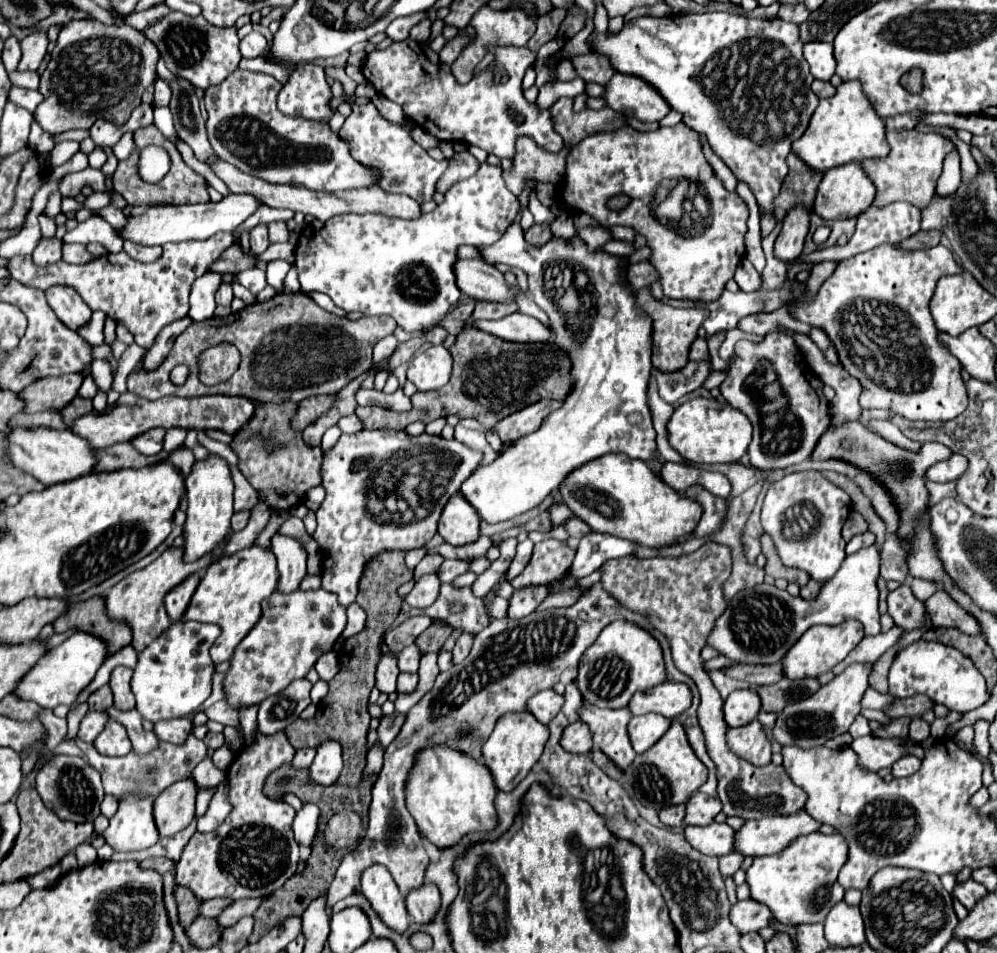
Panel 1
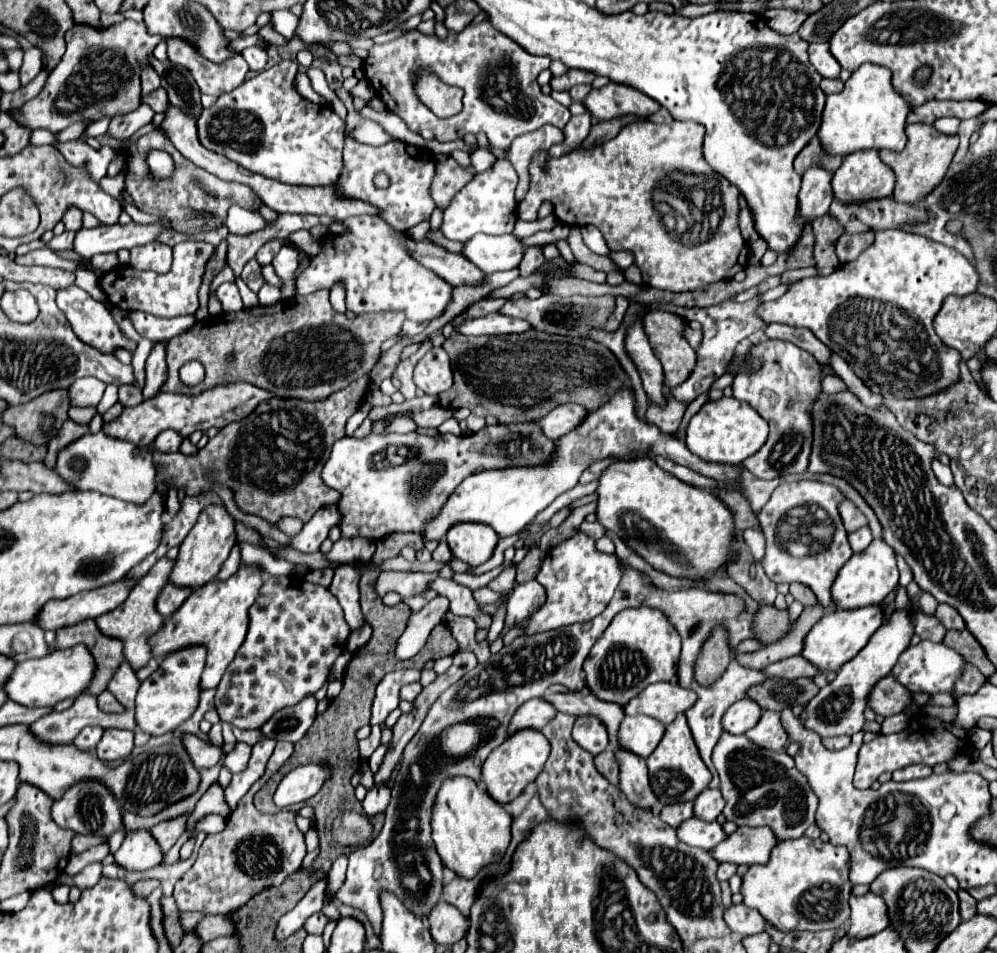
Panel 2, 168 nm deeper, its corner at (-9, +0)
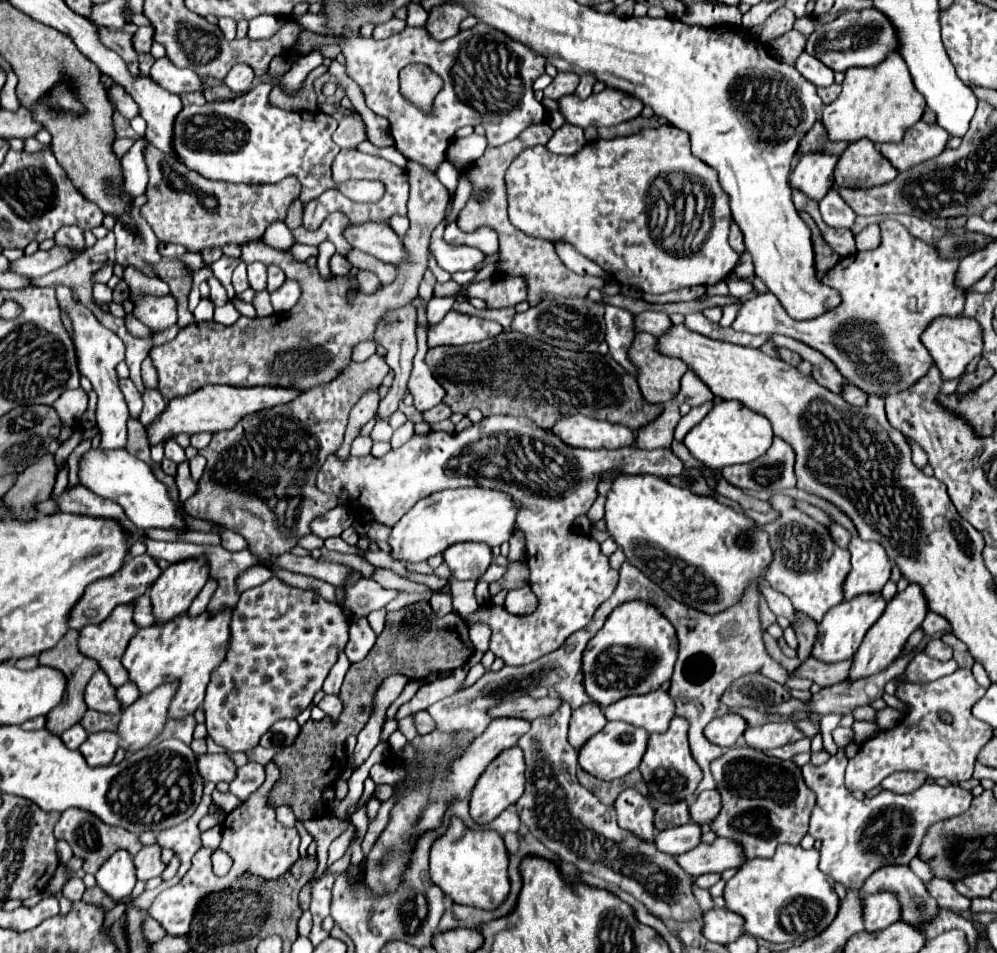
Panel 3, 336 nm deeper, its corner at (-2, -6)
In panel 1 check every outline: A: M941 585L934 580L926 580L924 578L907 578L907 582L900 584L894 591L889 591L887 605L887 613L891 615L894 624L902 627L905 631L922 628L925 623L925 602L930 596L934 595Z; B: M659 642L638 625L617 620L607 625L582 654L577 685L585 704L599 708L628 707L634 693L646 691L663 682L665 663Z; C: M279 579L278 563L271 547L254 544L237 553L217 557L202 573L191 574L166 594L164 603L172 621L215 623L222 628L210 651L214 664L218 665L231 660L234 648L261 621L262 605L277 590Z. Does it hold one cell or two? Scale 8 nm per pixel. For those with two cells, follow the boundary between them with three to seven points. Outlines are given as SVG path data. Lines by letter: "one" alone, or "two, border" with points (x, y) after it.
A: two, border (907, 582), (911, 592), (924, 602)
B: one
C: two, border (202, 573), (189, 600), (189, 604), (181, 617), (182, 619)

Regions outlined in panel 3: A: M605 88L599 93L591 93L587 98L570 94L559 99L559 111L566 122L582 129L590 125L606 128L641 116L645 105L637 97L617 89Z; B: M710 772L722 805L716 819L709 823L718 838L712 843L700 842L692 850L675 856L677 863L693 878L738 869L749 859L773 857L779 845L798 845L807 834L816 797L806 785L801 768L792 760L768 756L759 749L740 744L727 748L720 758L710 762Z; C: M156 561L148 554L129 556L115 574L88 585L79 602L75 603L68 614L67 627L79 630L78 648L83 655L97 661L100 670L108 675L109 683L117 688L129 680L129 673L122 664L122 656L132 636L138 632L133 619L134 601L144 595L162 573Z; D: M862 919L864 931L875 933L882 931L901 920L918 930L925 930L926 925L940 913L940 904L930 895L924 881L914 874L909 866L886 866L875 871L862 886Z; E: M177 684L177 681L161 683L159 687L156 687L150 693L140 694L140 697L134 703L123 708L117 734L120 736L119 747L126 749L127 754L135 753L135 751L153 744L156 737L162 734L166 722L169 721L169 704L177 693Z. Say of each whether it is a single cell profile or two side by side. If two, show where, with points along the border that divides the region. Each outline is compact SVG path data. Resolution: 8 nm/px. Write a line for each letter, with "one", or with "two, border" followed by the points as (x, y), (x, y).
A: one
B: two, border (718, 837), (733, 838), (743, 848), (745, 860)
C: two, border (133, 602), (119, 604), (104, 620), (95, 624), (86, 624), (79, 630)
D: two, border (863, 894), (881, 891), (892, 892), (899, 902), (901, 919)
E: one

